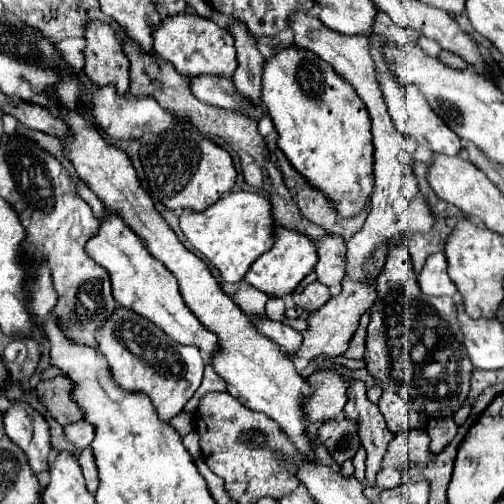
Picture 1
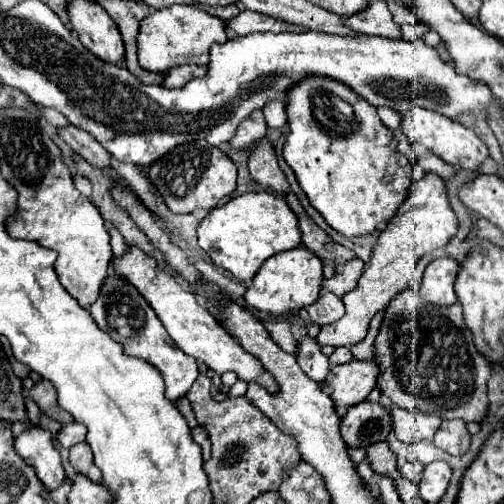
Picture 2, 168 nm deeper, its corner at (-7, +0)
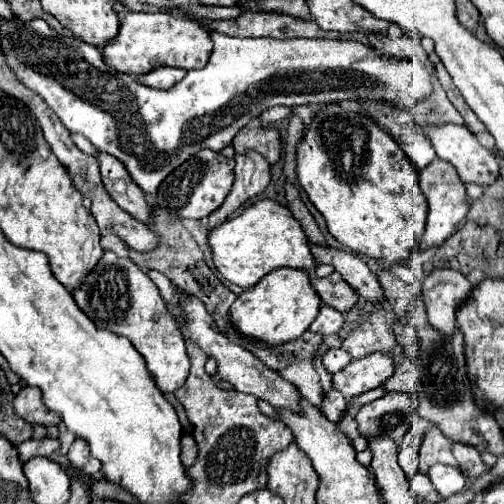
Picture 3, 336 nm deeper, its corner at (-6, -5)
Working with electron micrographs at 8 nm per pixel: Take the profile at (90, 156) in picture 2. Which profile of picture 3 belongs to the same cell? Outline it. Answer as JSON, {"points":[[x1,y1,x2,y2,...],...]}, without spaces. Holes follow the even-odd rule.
{"points":[[97,152,95,158,99,160,101,180,109,196,119,204,119,208,129,212,139,222,147,224,151,218,151,206,147,204,143,190,131,180,123,164,119,164,115,156,107,156,105,152]]}

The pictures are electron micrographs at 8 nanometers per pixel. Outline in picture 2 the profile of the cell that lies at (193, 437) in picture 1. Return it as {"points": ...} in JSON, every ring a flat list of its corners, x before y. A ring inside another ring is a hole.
{"points":[[194,427,192,429,192,439,202,447,202,459,208,461,208,455,210,455,210,439,208,439,206,431,202,427]]}

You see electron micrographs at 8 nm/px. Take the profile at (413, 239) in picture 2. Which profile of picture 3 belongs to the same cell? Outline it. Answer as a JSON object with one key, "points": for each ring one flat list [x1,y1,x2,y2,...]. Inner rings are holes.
{"points":[[435,158,427,168,423,168,423,172,419,172,419,180,421,180,421,188,423,194,427,198,429,210,427,210,427,224,425,224,425,234,419,240,419,250,425,252,429,248,439,248,445,244,447,238,451,238,457,230,457,226,465,220,467,210,469,210,469,202,465,198,465,186,459,180,455,168,449,162,443,162,439,158],[435,214,435,220,433,220],[435,224,435,230,433,230]]}

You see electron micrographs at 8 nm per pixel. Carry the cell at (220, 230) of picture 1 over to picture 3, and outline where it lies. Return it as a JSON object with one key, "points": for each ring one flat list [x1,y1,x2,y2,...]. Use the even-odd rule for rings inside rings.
{"points":[[267,198,257,200,255,204,247,206,239,216,227,218,219,226,211,228,209,248,213,252,213,264,217,272,225,280,241,288,255,286,265,274,281,266,303,270,311,270,315,266,315,258,309,250,307,236,301,224,293,218,287,206]]}

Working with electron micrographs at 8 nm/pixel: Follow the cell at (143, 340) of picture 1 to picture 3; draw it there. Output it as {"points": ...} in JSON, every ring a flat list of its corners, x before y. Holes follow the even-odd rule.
{"points":[[105,252,73,298,77,306,97,324,97,328,105,328,131,340,137,352,145,358,161,392,175,392,175,388,185,384,189,372,185,340,175,326,177,322,167,312,165,300,161,298,157,286,129,258,119,258,113,252]]}

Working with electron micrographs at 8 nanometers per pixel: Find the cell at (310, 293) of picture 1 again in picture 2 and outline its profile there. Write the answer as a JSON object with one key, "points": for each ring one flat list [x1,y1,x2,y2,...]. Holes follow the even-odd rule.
{"points":[[322,291,320,299,306,307,306,313,316,325,322,327,322,325,338,321,344,315,344,303,330,291]]}

